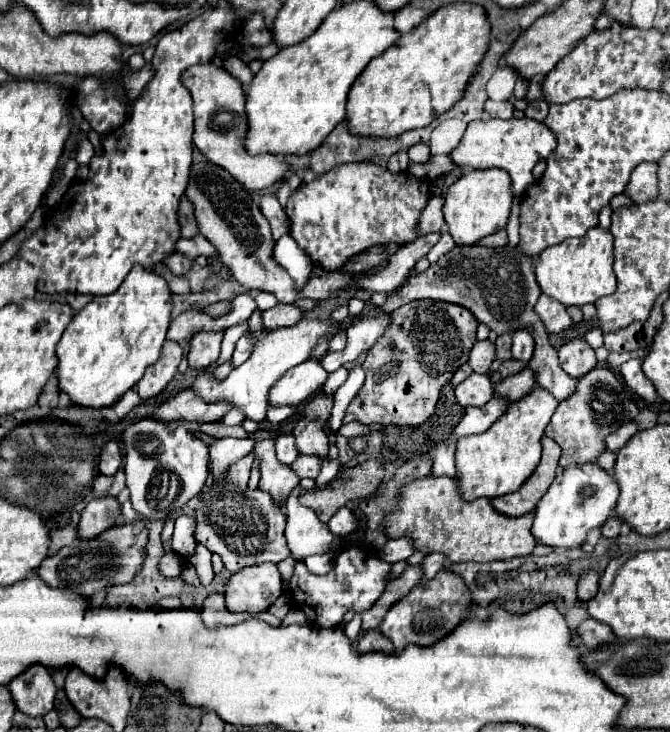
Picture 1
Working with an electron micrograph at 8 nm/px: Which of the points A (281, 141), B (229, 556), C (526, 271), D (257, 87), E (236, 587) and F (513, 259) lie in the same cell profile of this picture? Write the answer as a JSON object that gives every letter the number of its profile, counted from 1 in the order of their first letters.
{"A":1,"B":2,"C":3,"D":1,"E":4,"F":3}

